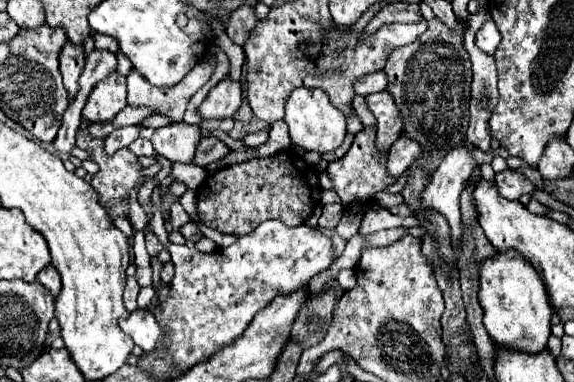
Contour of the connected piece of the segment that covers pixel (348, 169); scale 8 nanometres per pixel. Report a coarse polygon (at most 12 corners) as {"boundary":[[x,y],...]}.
{"boundary":[[376,127],[354,135],[326,173],[344,207],[374,207],[396,181],[376,147]]}

